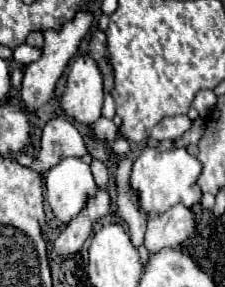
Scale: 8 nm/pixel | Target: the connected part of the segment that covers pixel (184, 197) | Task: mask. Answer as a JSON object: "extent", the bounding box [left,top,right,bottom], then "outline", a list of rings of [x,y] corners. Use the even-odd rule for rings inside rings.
{"extent":[131,147,201,213],"outline":[[[147,147],[133,163],[131,171],[131,191],[137,193],[141,209],[151,213],[165,213],[177,203],[183,203],[185,207],[193,207],[201,201],[201,191],[197,189],[197,177],[201,173],[201,163],[197,157],[189,155],[185,149],[169,149],[169,151],[157,151],[153,147]]]}

